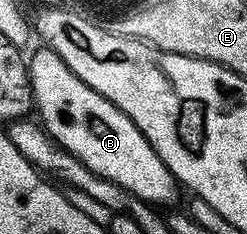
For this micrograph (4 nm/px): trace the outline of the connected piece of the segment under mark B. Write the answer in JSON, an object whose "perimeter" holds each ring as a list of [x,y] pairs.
{"perimeter":[[[40,47],[40,50],[30,57],[28,78],[32,84],[34,109],[37,114],[40,112],[39,120],[43,128],[47,129],[50,136],[66,151],[86,163],[90,171],[102,175],[102,179],[110,179],[110,183],[118,183],[118,187],[126,187],[128,193],[133,193],[137,199],[147,201],[153,207],[168,205],[175,199],[176,189],[178,190],[176,176],[168,170],[166,163],[162,163],[162,159],[156,154],[154,147],[150,147],[142,131],[138,131],[138,127],[121,109],[114,107],[114,103],[98,95],[98,91],[94,91],[86,83],[82,83],[82,79],[78,79],[78,75],[74,75],[74,71],[66,67],[64,60],[51,47]]]}

